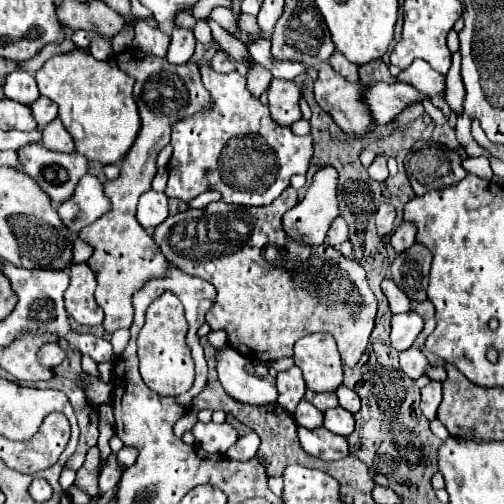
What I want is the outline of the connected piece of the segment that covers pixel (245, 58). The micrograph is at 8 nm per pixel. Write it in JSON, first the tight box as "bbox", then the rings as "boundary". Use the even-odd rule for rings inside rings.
{"bbox":[208,19,254,66],"boundary":[[[209,19],[208,23],[211,28],[213,39],[221,45],[223,51],[229,56],[234,56],[238,62],[242,62],[242,64],[246,64],[246,66],[250,66],[250,64],[254,62],[252,56],[248,54],[246,46],[244,46],[240,40],[232,37],[213,20]]]}

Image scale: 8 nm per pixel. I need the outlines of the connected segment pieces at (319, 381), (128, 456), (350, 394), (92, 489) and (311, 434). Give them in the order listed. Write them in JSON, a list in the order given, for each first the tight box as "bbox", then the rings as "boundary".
[{"bbox":[294,334,342,392],"boundary":[[[308,334],[294,346],[294,362],[304,372],[306,388],[334,392],[342,384],[342,360],[330,334]]]},{"bbox":[118,446,138,468],"boundary":[[[124,446],[118,454],[118,460],[120,460],[120,464],[124,466],[124,468],[128,468],[128,466],[132,466],[134,462],[136,462],[136,456],[138,456],[138,452],[136,452],[136,448],[132,448],[132,446]]]},{"bbox":[336,386,360,414],"boundary":[[[340,386],[336,390],[336,394],[338,394],[338,400],[340,400],[342,408],[346,408],[352,414],[356,414],[360,410],[360,398],[358,398],[358,394],[354,390],[350,390],[346,386]]]},{"bbox":[76,446,102,496],"boundary":[[[94,446],[94,448],[86,454],[86,462],[84,462],[84,466],[78,470],[78,474],[76,474],[76,486],[82,488],[82,490],[86,490],[86,492],[92,494],[92,496],[98,496],[98,494],[100,494],[100,488],[98,488],[100,466],[102,466],[100,450]]]},{"bbox":[298,426,348,460],"boundary":[[[298,426],[298,436],[300,436],[302,448],[320,460],[340,460],[348,456],[346,438],[328,432],[324,426],[316,430],[306,430]]]}]

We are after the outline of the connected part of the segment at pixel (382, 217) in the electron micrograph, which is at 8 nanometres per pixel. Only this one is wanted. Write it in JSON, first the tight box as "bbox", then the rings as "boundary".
{"bbox":[376,204,396,234],"boundary":[[[382,204],[376,212],[376,226],[378,226],[378,234],[390,234],[394,228],[394,218],[396,218],[396,208],[392,204]]]}

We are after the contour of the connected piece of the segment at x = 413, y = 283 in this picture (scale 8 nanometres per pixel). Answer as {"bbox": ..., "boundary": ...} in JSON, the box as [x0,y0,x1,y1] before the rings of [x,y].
{"bbox":[390,242,432,302],"boundary":[[[416,242],[412,248],[400,252],[390,266],[394,284],[398,284],[398,288],[412,302],[426,300],[430,262],[432,262],[432,254],[428,252],[428,248]]]}

